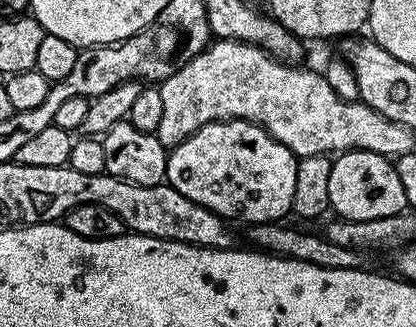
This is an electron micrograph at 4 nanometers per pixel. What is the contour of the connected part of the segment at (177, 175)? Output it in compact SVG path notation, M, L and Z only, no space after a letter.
M213 121L200 127L188 139L169 150L166 158L166 180L180 195L208 207L227 222L246 221L247 226L281 222L282 216L294 208L296 195L296 167L299 158L284 143L280 143L268 131L251 121Z

